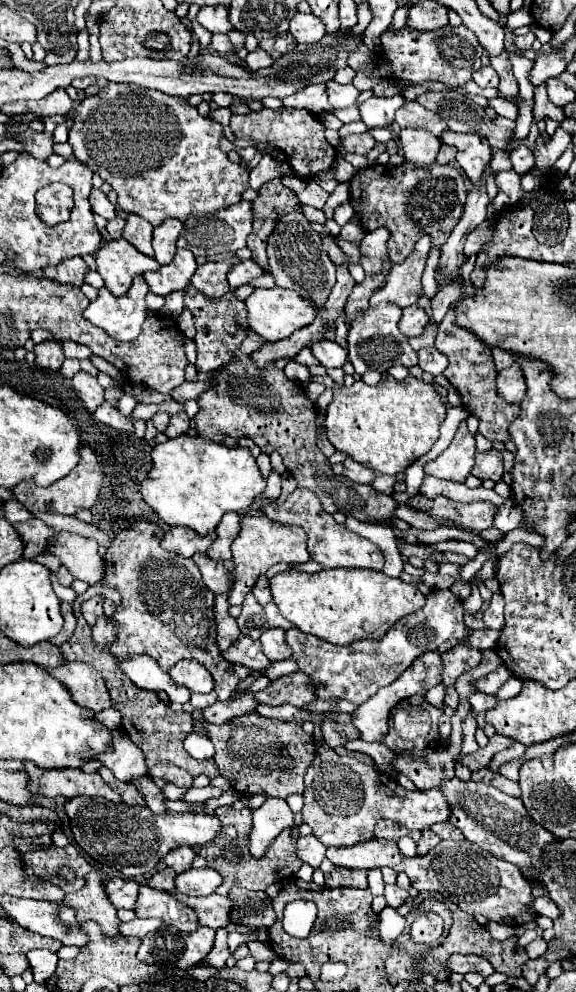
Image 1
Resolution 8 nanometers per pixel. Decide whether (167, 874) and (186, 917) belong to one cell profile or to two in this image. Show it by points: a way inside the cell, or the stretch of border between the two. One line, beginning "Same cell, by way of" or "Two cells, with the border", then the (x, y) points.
Two cells, with the border (155, 889), (160, 889), (161, 891), (174, 892)

